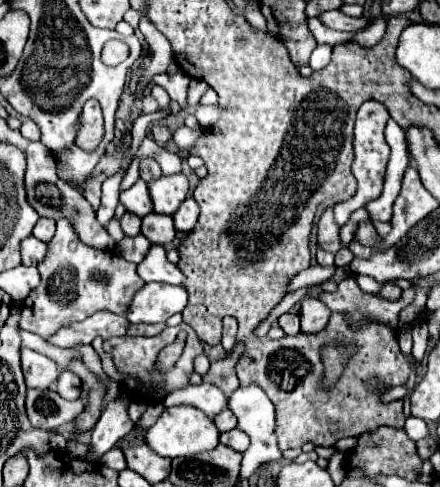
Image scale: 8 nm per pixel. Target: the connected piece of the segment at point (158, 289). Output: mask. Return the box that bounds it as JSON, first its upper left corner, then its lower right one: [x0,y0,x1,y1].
[125,283,187,323]

